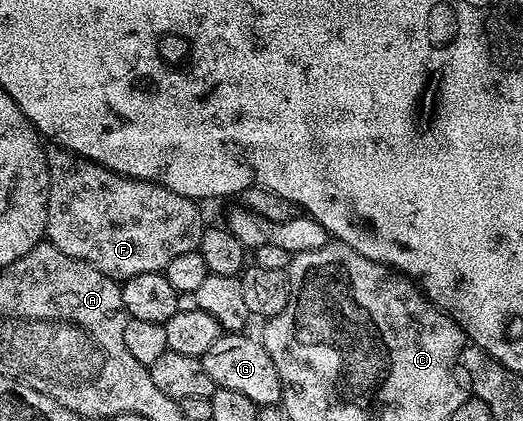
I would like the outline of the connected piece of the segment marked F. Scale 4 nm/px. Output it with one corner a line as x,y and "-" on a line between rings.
52,148
48,150
48,171
50,188
48,189
48,233
47,241
54,248
74,256
102,272
106,276
123,280
142,276
146,272
161,273
182,252
200,249
202,232
206,221
193,199
178,196
165,186
155,186
153,182
143,182
137,178
127,178
115,174
85,158
71,154
69,150

